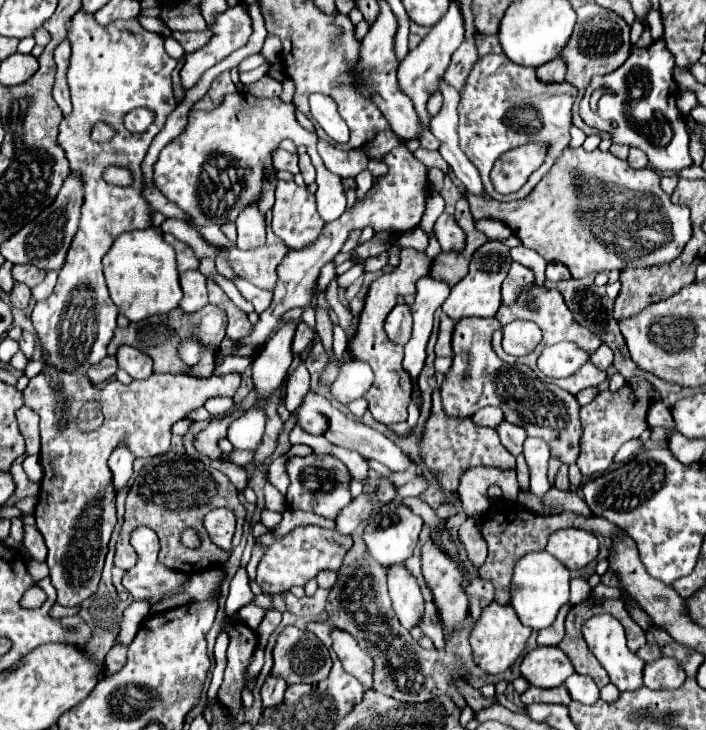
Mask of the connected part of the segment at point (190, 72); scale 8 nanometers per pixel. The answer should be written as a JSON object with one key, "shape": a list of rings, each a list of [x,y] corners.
{"shape":[[[244,3],[224,11],[216,17],[216,23],[212,25],[212,39],[202,49],[188,53],[186,63],[180,71],[180,81],[184,91],[194,87],[204,71],[226,59],[236,49],[244,47],[250,37],[250,15]]]}

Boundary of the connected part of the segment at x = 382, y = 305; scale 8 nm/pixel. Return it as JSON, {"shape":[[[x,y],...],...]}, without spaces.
{"shape":[[[402,249],[400,253],[400,265],[394,267],[394,271],[384,273],[382,277],[378,277],[372,285],[370,285],[370,293],[366,297],[366,305],[364,311],[360,315],[360,325],[358,325],[358,333],[356,337],[348,343],[350,353],[360,359],[370,363],[372,371],[374,371],[374,383],[368,389],[368,393],[364,393],[364,399],[368,401],[368,409],[372,411],[374,419],[390,425],[390,423],[398,423],[398,421],[406,421],[408,417],[408,401],[410,401],[410,393],[412,393],[412,381],[410,377],[400,371],[402,367],[402,357],[404,357],[404,347],[396,345],[394,341],[388,339],[386,331],[384,331],[384,321],[388,317],[388,313],[392,311],[392,307],[396,305],[396,297],[398,295],[414,295],[416,293],[416,281],[424,275],[428,275],[432,265],[432,259],[426,253],[420,253],[416,249]]]}

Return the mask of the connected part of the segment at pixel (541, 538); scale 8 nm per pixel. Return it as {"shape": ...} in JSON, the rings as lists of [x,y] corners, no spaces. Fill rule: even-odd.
{"shape":[[[506,499],[494,501],[488,507],[488,513],[484,515],[482,523],[480,523],[480,533],[484,537],[484,541],[488,543],[488,559],[486,563],[478,569],[480,579],[490,581],[494,585],[494,601],[498,605],[508,605],[510,603],[510,579],[512,579],[512,567],[516,563],[516,559],[528,551],[542,551],[546,547],[548,535],[552,531],[558,529],[566,529],[566,527],[578,527],[578,529],[586,529],[586,531],[600,531],[604,537],[608,537],[608,531],[612,531],[614,525],[610,525],[606,519],[600,517],[584,517],[584,515],[576,515],[576,513],[560,513],[554,517],[544,517],[544,515],[536,515],[534,511],[522,507],[520,503],[510,503]]]}

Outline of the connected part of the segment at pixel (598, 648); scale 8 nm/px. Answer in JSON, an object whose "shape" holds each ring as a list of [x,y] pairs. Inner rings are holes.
{"shape":[[[608,613],[594,615],[590,617],[584,627],[582,627],[582,633],[584,633],[584,639],[588,643],[588,649],[594,653],[594,657],[602,663],[602,667],[608,671],[610,675],[610,681],[620,689],[620,691],[628,691],[628,689],[638,689],[642,687],[642,667],[644,667],[644,661],[632,653],[628,647],[626,647],[626,637],[624,637],[624,627],[618,619]]]}

